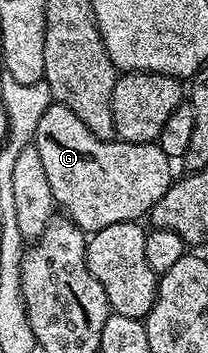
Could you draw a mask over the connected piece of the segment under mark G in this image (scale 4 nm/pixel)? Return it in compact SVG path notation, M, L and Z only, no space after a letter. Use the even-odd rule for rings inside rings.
M57 103L44 111L32 145L44 163L55 206L87 235L112 227L112 223L145 218L172 184L171 158L164 155L158 144L133 145L117 139L100 139L68 107Z

